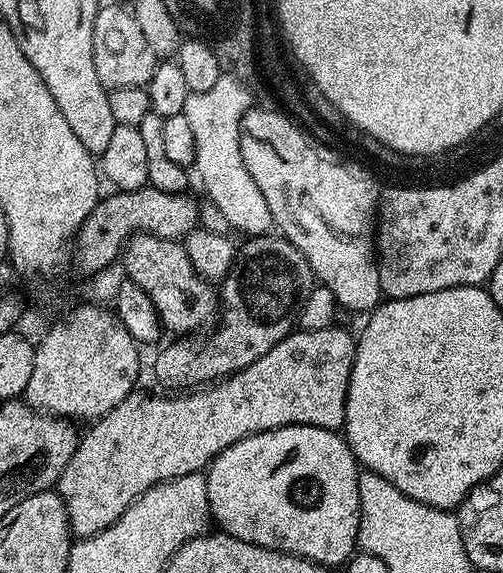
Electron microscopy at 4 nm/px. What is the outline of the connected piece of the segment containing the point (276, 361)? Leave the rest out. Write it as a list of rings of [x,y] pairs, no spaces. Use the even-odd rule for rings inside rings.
[[[331,327],[328,329],[321,329],[320,331],[308,331],[307,329],[303,329],[301,331],[289,333],[283,341],[276,343],[276,347],[272,347],[272,351],[268,351],[268,355],[260,355],[260,359],[256,359],[256,363],[244,367],[231,377],[224,377],[221,381],[213,382],[209,387],[199,387],[193,391],[182,391],[177,395],[162,395],[166,397],[153,397],[150,393],[135,391],[128,394],[120,403],[116,403],[116,407],[112,407],[112,411],[108,411],[103,417],[97,418],[97,420],[91,424],[94,426],[92,426],[87,433],[83,432],[81,434],[76,451],[72,455],[72,459],[68,459],[64,471],[57,479],[56,492],[62,497],[62,502],[66,508],[66,514],[70,520],[71,534],[73,534],[75,538],[81,539],[83,537],[91,537],[100,531],[104,531],[104,527],[116,523],[116,519],[120,519],[120,515],[124,515],[124,511],[128,511],[130,504],[133,503],[141,493],[148,491],[152,486],[158,485],[162,481],[171,481],[180,475],[202,473],[215,457],[221,455],[228,447],[232,447],[232,443],[236,443],[248,435],[272,431],[273,429],[279,429],[285,425],[311,425],[312,427],[320,427],[321,429],[341,430],[346,424],[346,396],[348,395],[348,383],[352,375],[356,337],[355,334],[350,332],[349,328],[338,328],[339,327]]]

